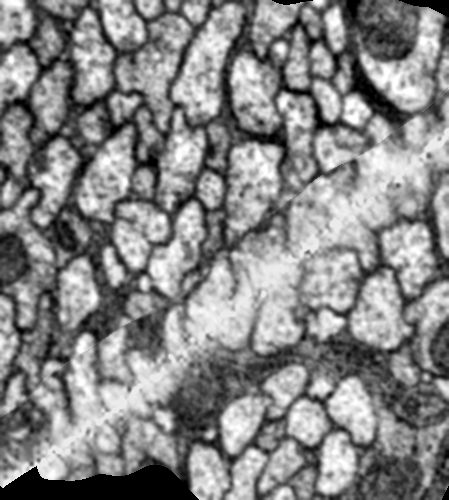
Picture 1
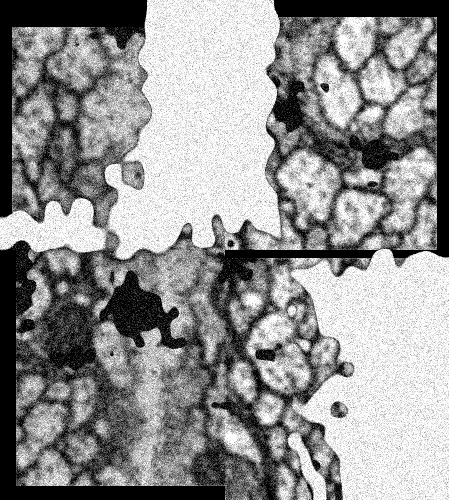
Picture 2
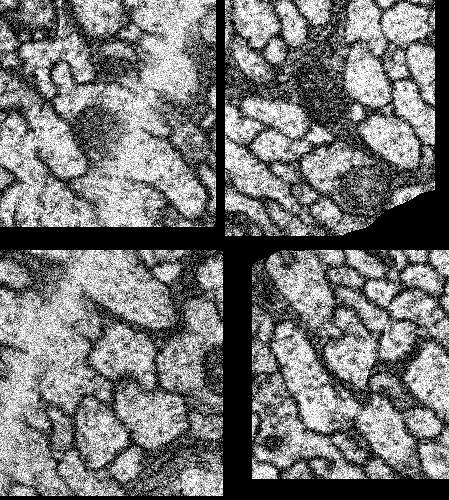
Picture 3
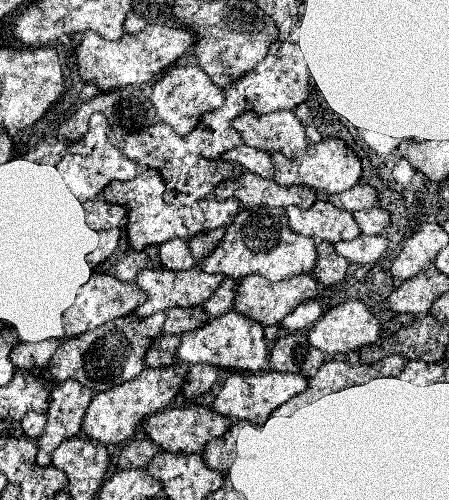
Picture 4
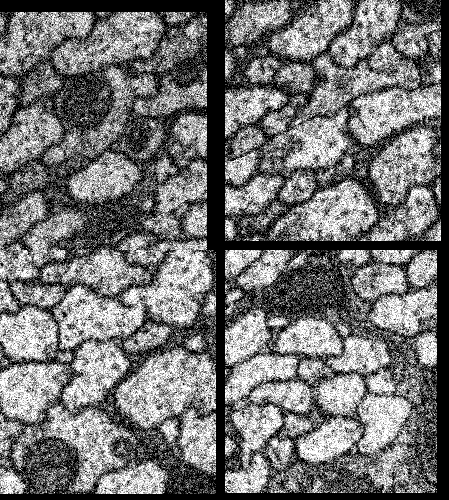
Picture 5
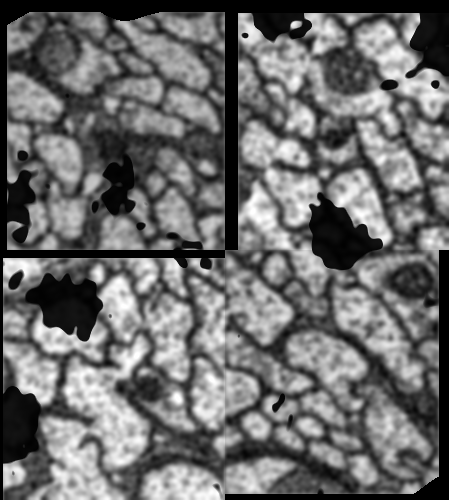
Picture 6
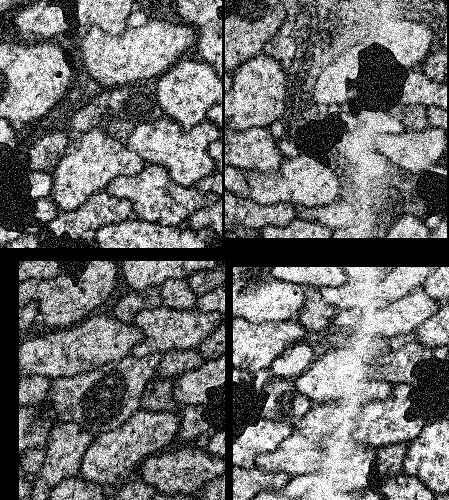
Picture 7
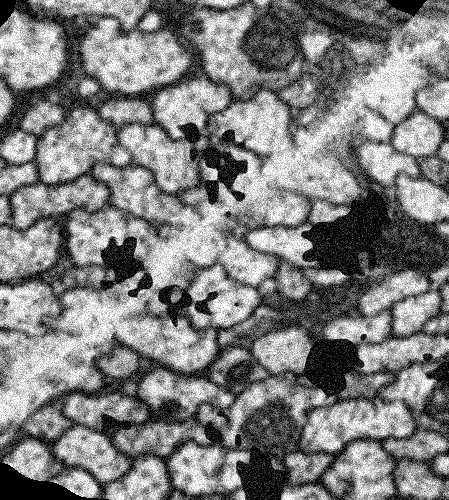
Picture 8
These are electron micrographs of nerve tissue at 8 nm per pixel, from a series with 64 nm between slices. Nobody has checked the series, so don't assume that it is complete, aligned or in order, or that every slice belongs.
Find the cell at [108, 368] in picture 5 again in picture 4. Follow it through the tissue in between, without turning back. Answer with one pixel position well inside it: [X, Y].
[180, 99]

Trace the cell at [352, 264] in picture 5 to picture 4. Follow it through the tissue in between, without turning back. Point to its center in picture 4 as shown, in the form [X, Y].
[373, 222]

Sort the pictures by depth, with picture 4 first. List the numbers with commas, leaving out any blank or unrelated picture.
4, 7, 6, 2, 3, 1, 8, 5

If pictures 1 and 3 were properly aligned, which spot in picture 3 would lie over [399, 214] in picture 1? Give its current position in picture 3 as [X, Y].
[83, 333]

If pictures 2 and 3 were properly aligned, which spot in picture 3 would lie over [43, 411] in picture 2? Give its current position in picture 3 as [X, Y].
[270, 30]

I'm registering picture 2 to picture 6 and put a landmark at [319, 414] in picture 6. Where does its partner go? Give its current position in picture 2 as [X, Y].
[314, 450]

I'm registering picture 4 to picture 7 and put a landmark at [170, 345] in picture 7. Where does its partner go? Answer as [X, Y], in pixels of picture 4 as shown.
[169, 306]

